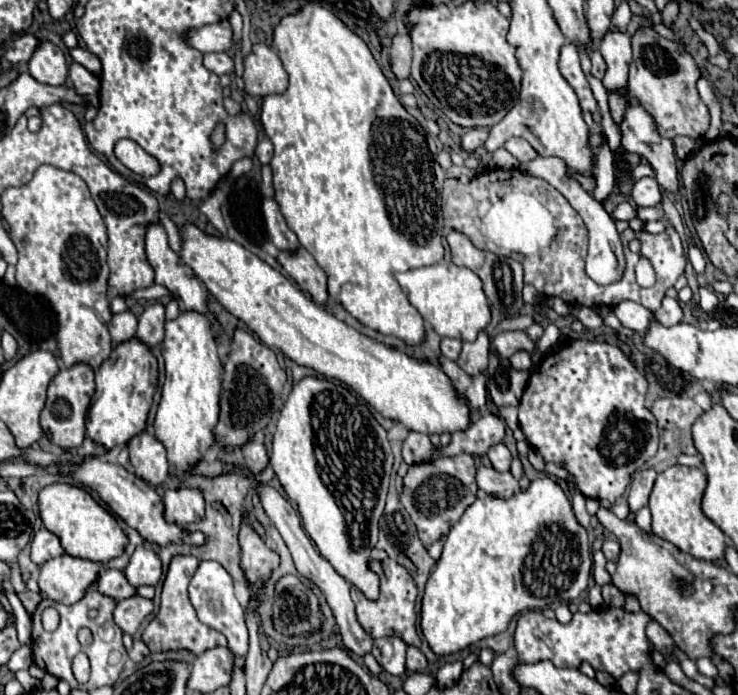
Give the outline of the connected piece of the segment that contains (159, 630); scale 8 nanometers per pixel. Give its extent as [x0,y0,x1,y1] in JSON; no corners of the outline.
[141,555,227,655]

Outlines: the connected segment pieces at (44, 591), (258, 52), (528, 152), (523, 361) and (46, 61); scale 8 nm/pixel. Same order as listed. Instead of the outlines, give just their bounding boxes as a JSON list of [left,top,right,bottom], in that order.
[[39,555,101,605],[245,43,287,97],[503,137,537,163],[511,351,533,371],[27,41,67,85]]

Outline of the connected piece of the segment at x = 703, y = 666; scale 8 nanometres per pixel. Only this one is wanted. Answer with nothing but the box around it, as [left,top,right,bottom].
[697,659,719,679]

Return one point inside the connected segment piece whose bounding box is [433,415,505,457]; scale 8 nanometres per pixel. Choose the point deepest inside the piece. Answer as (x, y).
(476, 441)

